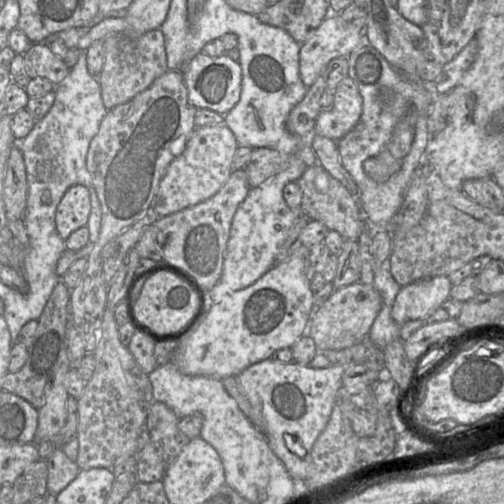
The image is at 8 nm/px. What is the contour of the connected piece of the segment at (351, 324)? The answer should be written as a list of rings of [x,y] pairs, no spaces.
[[[359,282],[334,290],[330,297],[319,307],[315,308],[305,335],[309,335],[319,351],[342,350],[349,348],[365,339],[372,324],[382,308],[382,297],[372,285]]]

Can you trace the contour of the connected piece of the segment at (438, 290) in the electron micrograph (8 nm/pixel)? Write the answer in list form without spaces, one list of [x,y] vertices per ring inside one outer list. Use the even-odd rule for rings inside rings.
[[[435,276],[402,286],[391,316],[398,325],[412,320],[426,319],[450,298],[452,284],[447,276]]]

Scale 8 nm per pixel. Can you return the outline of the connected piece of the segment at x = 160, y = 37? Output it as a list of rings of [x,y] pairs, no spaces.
[[[154,29],[142,35],[115,34],[103,40],[105,62],[98,82],[104,106],[110,110],[133,99],[168,71],[164,35]]]

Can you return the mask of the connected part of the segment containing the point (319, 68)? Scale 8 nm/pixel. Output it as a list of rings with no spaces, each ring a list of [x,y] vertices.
[[[330,13],[300,46],[299,73],[304,85],[309,88],[331,60],[348,57],[363,41],[361,29]]]

